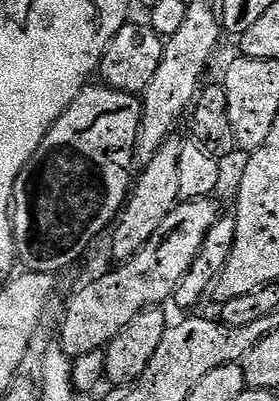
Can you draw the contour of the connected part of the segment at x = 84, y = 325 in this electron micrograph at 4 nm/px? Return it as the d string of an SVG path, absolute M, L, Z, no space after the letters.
M201 199L199 201L186 201L177 205L170 215L162 221L158 230L145 243L130 260L119 264L116 270L90 282L84 286L70 301L64 321L62 323L61 341L58 342L61 352L69 358L75 359L84 354L99 352L105 348L113 338L117 337L126 325L134 319L144 308L153 308L165 304L166 299L171 300L176 292L176 284L190 271L210 227L222 216L222 209L215 205L215 200Z

